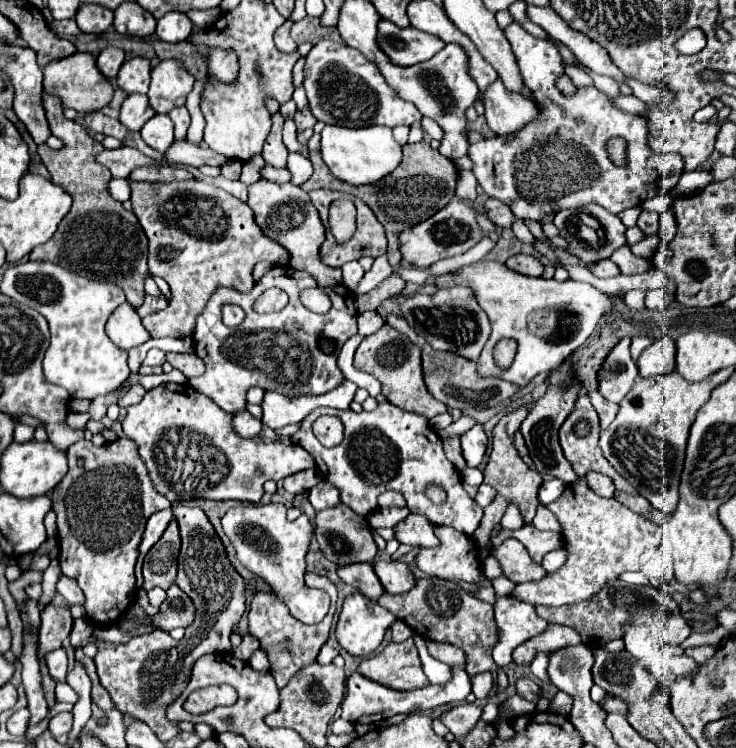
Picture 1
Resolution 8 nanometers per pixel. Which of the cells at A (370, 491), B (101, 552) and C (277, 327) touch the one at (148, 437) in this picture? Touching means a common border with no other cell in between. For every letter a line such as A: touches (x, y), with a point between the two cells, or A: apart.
A: touches (307, 450)
B: touches (145, 466)
C: touches (209, 397)

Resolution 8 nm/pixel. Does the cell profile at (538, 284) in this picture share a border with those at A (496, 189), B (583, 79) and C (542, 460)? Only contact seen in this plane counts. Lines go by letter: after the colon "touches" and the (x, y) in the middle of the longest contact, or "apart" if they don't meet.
A: apart
B: apart
C: touches (559, 365)

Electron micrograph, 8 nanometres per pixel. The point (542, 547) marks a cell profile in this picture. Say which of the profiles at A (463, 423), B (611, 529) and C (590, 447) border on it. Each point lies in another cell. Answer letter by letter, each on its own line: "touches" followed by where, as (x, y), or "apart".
A: apart
B: touches (562, 539)
C: apart

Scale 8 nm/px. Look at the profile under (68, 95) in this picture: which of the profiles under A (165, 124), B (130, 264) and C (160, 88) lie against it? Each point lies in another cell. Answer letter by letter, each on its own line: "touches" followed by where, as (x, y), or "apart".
A: apart
B: touches (56, 97)
C: apart

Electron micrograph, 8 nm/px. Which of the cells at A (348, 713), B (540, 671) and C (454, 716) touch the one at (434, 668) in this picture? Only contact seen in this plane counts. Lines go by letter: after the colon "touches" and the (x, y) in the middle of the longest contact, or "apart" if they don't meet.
A: touches (446, 680)
B: apart
C: apart

